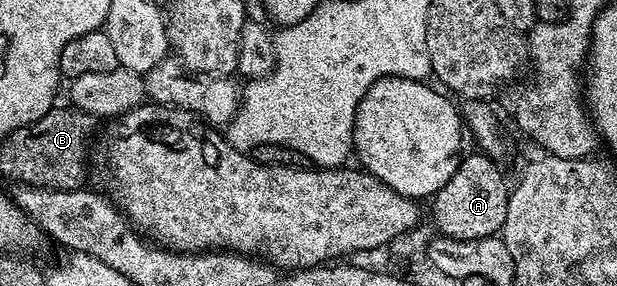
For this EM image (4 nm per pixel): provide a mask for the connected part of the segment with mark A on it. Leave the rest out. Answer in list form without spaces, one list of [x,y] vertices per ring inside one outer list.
[[[483,152],[461,157],[454,176],[431,199],[432,218],[445,238],[478,240],[499,235],[504,228],[506,208],[510,193],[509,183],[504,183],[504,174],[497,163]]]

